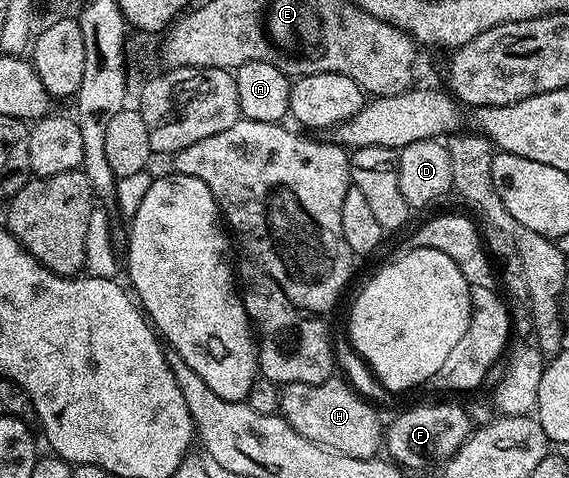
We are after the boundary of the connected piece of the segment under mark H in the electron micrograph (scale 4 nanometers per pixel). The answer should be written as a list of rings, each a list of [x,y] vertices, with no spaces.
[[[329,378],[321,384],[294,382],[280,388],[279,415],[284,421],[294,426],[302,438],[350,458],[370,460],[381,455],[382,424],[380,428],[380,416],[371,407],[375,408],[351,384],[340,378]]]

